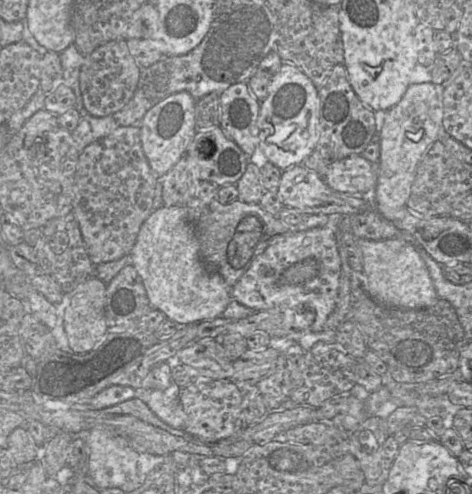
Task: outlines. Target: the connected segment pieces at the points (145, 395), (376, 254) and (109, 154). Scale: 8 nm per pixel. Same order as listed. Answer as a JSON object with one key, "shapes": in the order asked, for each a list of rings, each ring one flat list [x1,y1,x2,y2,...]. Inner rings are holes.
{"shapes":[[[174,384,166,390,140,388,136,389,135,397,144,402,161,421,173,428,184,429,186,415,179,401,179,390]],[[354,237,354,240,363,256,367,294,375,301,398,308,426,308,438,301,428,269,413,245,396,238,368,240]],[[138,126,119,127,105,138,94,140,80,153,74,175,72,212,94,265,115,261,130,254,142,224,153,211,156,182,142,149]]]}

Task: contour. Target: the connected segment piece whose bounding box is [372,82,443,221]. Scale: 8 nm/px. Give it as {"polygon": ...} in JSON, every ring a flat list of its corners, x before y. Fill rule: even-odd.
{"polygon":[[411,83,400,101,385,112,380,130,378,176,372,194,372,204,388,221,402,217,417,165,431,144,439,140,440,130,443,130,442,92,443,86,433,83]]}

